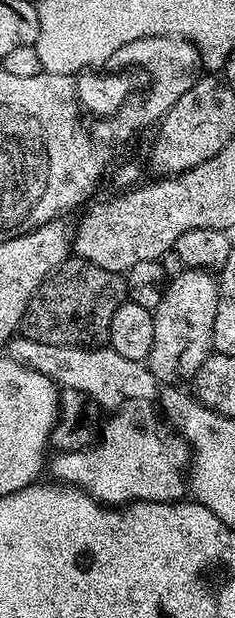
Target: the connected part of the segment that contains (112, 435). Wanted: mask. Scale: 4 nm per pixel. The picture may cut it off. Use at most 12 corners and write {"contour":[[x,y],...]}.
{"contour":[[107,416],[100,436],[55,452],[51,478],[107,507],[183,500],[181,436]]}

